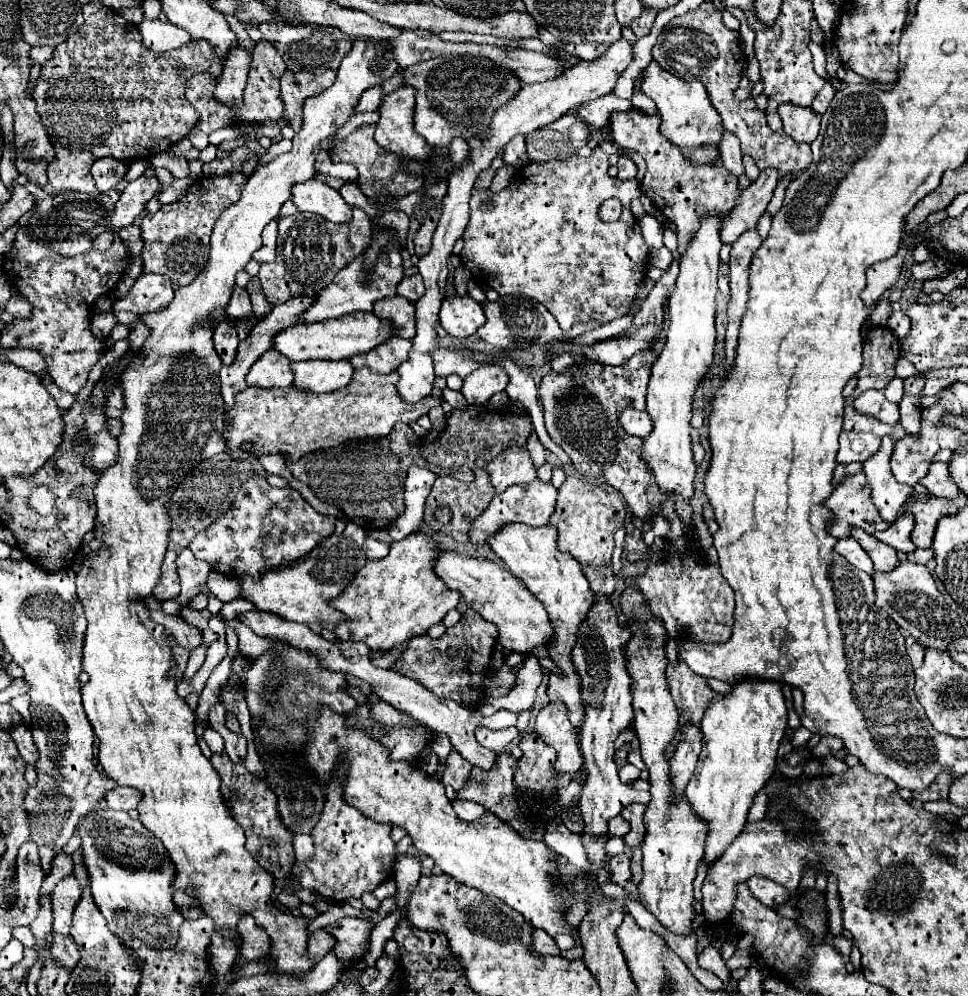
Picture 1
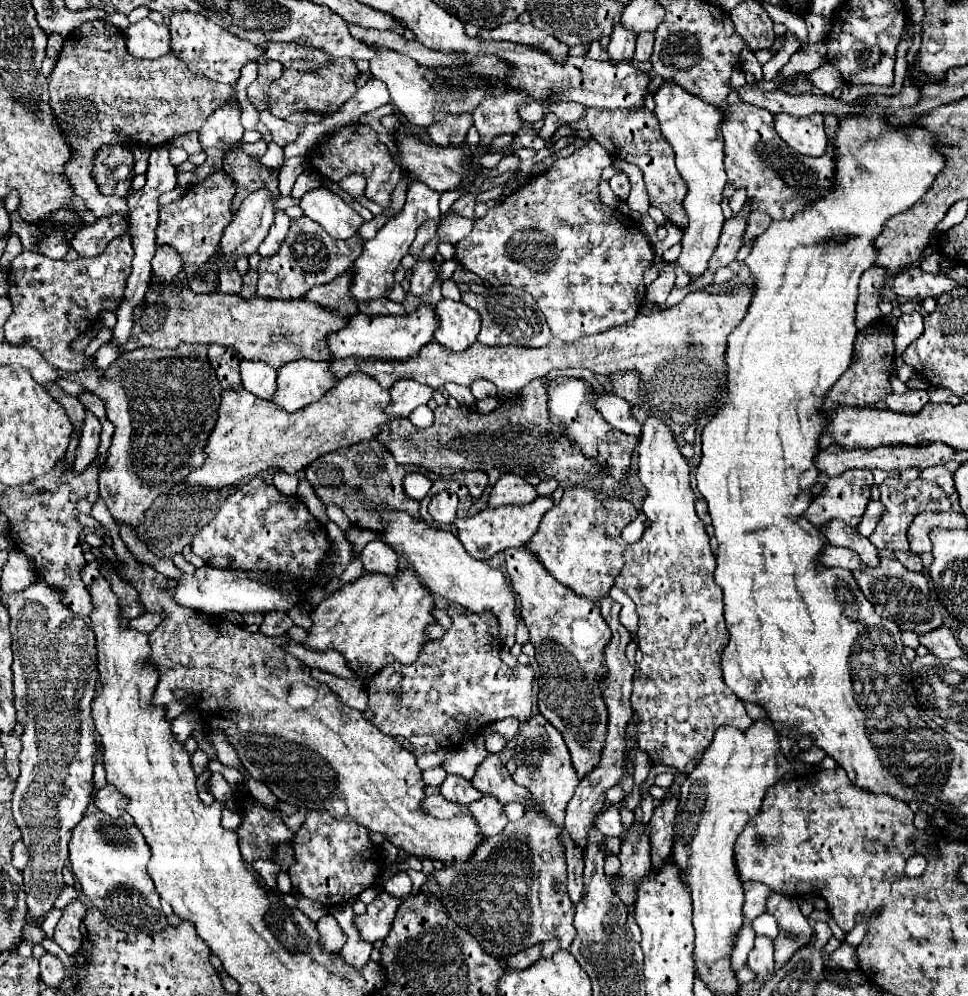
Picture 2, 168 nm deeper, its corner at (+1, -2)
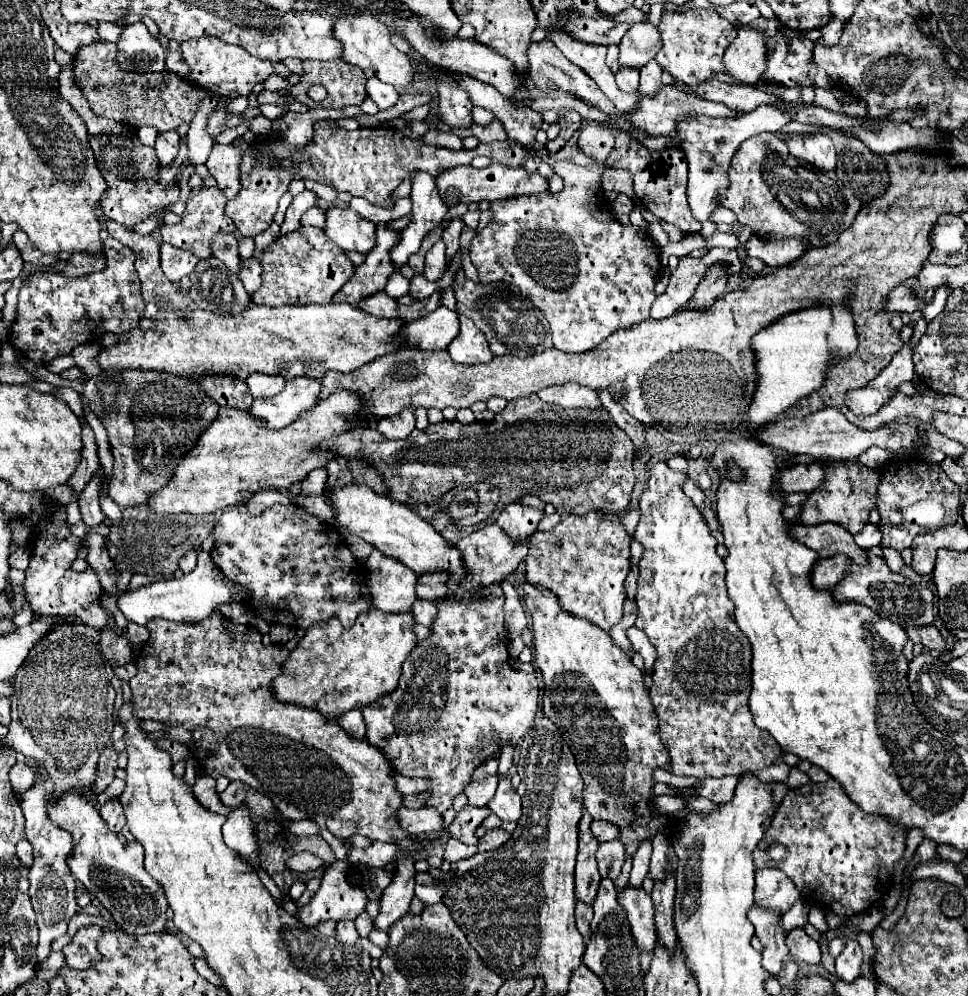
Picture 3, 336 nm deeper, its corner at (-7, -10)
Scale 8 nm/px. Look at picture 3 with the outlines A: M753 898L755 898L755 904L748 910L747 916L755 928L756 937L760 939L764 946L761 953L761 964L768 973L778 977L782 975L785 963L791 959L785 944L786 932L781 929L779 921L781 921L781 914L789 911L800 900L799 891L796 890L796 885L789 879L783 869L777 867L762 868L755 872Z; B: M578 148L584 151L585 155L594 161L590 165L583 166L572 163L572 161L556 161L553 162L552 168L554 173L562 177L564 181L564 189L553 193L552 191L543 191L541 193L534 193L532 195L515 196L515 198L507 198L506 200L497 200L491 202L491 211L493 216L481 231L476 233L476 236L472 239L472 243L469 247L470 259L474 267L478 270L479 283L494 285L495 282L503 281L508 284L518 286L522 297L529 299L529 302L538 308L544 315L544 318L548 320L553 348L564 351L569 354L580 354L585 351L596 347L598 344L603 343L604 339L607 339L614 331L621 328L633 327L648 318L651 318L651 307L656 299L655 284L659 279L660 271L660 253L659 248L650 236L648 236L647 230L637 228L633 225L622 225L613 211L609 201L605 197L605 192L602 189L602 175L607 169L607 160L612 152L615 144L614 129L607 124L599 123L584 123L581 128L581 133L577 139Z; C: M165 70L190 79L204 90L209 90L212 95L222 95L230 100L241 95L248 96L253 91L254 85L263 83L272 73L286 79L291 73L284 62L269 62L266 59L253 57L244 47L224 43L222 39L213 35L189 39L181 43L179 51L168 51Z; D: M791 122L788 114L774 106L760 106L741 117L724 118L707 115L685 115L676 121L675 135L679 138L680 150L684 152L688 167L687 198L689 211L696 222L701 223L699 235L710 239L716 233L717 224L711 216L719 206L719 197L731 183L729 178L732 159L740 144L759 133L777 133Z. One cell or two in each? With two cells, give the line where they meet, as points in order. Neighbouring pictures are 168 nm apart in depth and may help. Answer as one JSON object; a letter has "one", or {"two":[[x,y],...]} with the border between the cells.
{"A":{"two":[[755,903],[763,909],[780,914]]},"B":"one","C":{"two":[[179,51],[180,57],[188,68],[188,76],[190,78]]},"D":"one"}

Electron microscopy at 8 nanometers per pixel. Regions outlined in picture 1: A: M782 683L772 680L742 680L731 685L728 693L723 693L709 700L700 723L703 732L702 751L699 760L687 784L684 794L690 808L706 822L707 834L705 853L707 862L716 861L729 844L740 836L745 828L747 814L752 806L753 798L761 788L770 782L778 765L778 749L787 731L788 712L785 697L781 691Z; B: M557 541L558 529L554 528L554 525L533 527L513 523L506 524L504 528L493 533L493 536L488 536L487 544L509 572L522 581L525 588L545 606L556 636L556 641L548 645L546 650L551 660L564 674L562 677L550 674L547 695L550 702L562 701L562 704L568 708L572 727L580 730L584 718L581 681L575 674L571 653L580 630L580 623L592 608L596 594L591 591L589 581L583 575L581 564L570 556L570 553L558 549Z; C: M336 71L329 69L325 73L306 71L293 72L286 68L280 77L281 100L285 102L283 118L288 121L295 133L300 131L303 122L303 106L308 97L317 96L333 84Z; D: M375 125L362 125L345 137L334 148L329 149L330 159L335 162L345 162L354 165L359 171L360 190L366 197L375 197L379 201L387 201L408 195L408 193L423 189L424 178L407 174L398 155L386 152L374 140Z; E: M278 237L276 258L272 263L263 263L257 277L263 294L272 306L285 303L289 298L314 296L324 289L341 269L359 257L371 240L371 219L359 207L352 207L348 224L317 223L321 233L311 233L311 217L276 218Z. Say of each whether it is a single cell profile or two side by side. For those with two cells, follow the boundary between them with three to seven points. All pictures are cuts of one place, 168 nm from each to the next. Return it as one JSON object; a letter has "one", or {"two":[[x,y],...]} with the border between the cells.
{"A":"one","B":"one","C":"one","D":"one","E":"one"}

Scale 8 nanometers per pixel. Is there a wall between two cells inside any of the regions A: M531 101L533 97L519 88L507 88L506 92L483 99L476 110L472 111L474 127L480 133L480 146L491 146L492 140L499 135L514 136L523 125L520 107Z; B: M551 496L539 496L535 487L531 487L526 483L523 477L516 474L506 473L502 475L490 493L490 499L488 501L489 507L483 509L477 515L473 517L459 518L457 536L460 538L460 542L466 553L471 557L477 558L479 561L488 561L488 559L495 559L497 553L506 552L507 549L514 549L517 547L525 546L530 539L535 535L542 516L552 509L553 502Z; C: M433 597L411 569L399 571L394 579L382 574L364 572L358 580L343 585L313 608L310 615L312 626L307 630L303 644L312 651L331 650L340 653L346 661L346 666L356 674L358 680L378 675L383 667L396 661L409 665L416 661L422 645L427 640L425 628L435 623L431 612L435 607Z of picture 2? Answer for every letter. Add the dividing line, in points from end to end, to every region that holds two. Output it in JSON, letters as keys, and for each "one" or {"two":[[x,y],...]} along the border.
{"A":"one","B":{"two":[[539,496],[526,504],[489,507]]},"C":"one"}

